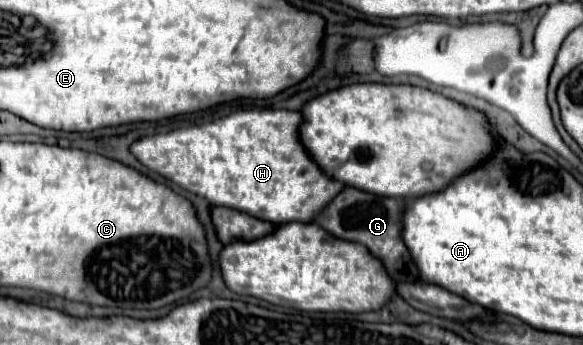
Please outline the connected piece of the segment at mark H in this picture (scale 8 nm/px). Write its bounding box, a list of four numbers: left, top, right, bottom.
[130,109,344,225]

